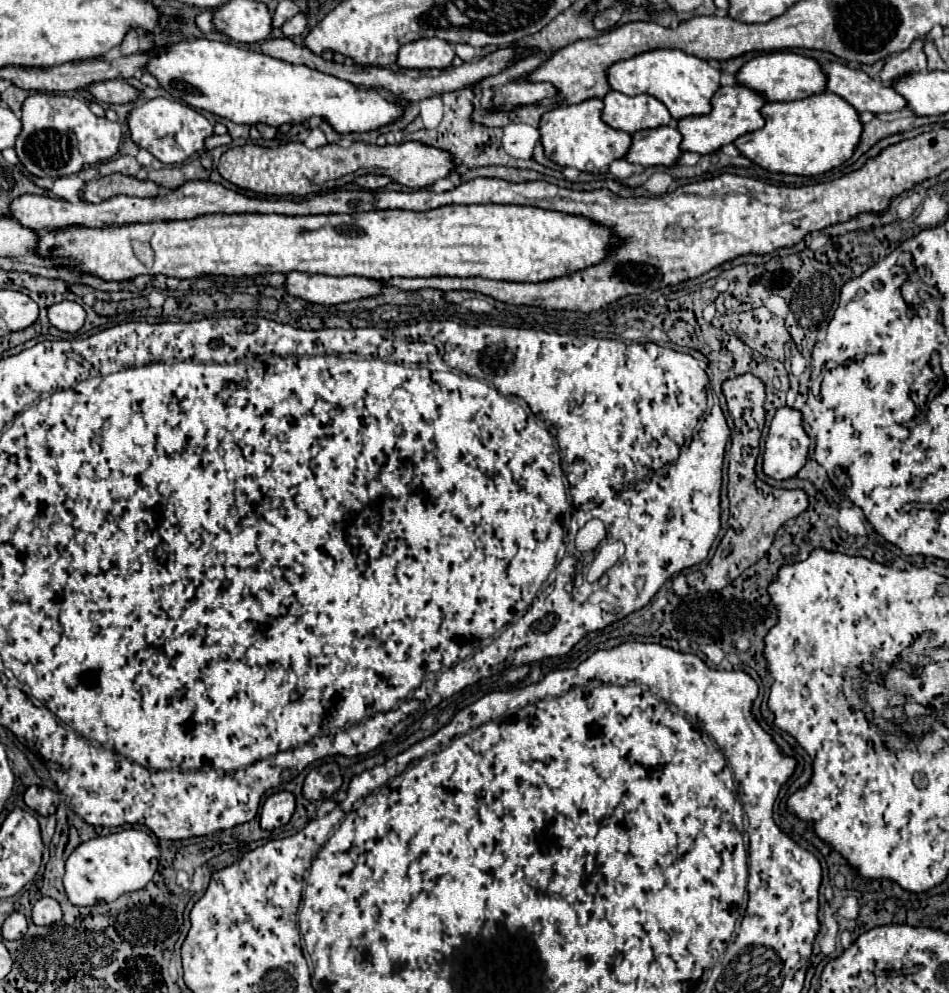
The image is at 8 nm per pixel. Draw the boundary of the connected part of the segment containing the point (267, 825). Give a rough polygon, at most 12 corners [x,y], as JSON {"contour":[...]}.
{"contour":[[289,791],[269,795],[259,815],[261,829],[287,825],[295,811]]}

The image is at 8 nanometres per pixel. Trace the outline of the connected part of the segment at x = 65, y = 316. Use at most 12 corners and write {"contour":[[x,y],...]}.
{"contour":[[75,301],[48,309],[57,329],[75,333],[85,323],[85,309]]}

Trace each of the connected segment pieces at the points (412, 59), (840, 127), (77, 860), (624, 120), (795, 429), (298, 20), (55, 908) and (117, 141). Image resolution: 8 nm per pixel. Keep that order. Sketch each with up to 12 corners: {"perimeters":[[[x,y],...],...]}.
{"perimeters":[[[443,39],[399,47],[401,69],[445,69],[455,57]],[[829,91],[765,103],[737,137],[773,173],[823,175],[853,155],[859,113]],[[141,829],[81,843],[65,861],[73,905],[143,889],[159,849]],[[651,95],[603,97],[603,121],[625,133],[669,125]],[[797,409],[775,413],[763,455],[773,479],[795,477],[809,435]],[[307,15],[287,19],[281,31],[285,37],[299,37],[307,31]],[[41,897],[33,905],[35,925],[53,925],[63,913],[55,899]],[[33,93],[15,151],[57,179],[111,159],[119,123],[75,97]]]}

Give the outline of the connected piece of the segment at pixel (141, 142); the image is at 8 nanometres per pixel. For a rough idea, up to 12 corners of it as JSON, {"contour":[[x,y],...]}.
{"contour":[[165,97],[135,107],[133,141],[167,165],[205,147],[213,125]]}

